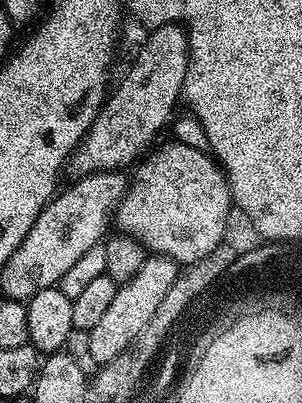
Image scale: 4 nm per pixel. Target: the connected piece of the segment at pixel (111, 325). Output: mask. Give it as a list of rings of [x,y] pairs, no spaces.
[[[145,256],[142,267],[138,267],[136,274],[117,288],[110,308],[104,312],[101,321],[93,329],[88,330],[89,358],[92,361],[96,360],[96,363],[113,361],[118,355],[122,355],[122,351],[126,351],[126,347],[130,347],[130,343],[134,343],[134,339],[138,339],[142,327],[150,323],[150,315],[158,311],[158,303],[162,303],[166,291],[170,291],[170,287],[176,282],[177,272],[177,262],[170,260],[169,257]]]

